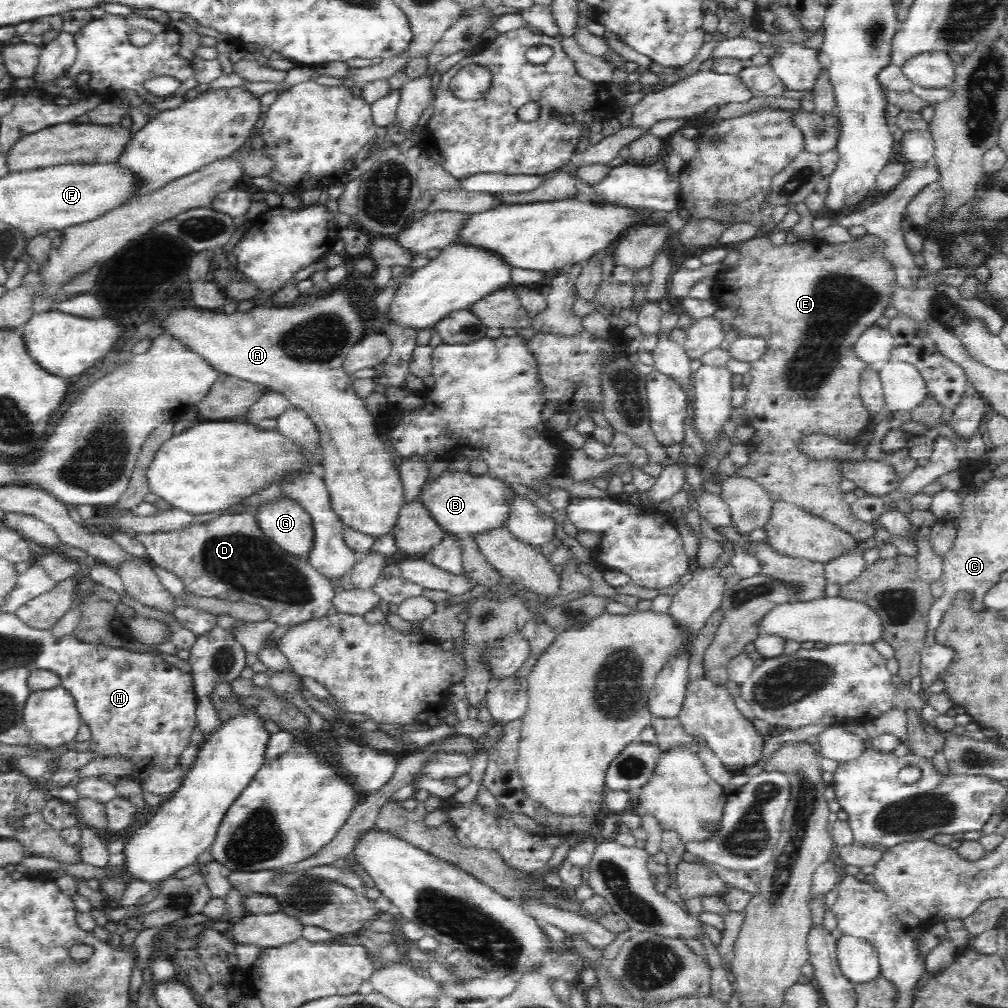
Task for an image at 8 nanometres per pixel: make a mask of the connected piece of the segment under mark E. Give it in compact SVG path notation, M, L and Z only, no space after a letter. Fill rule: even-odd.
M765 234L729 248L740 253L739 264L732 271L724 269L718 276L714 277L711 300L716 302L717 308L730 307L739 311L738 317L728 320L725 323L727 327L735 328L739 332L739 336L758 336L766 339L766 352L764 352L762 358L751 362L749 365L751 382L747 386L746 398L743 404L746 413L746 424L753 428L754 433L754 436L746 442L747 446L750 447L750 450L748 450L750 460L748 460L746 466L739 468L733 476L748 478L756 482L768 494L770 501L782 501L797 505L809 514L818 515L819 518L826 519L827 522L834 524L840 530L846 531L856 541L864 542L876 534L877 526L856 519L851 512L851 506L843 502L843 492L840 488L840 482L843 481L843 477L841 476L841 460L838 458L810 458L810 456L802 452L802 449L798 445L806 436L810 436L810 434L824 434L824 436L836 438L836 440L840 440L842 443L855 444L858 434L871 423L870 413L864 406L861 394L859 393L861 372L868 364L857 357L854 345L858 338L862 336L862 333L871 326L874 326L876 320L880 316L884 316L886 308L891 306L891 292L894 285L896 285L894 267L885 259L882 241L877 236L870 234L845 243L829 243L814 237L808 240L798 240L792 244L784 243L782 246L774 246L769 239L769 235Z

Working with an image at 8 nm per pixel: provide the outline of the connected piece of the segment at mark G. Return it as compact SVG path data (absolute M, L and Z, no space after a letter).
M286 497L257 508L261 532L284 552L309 560L314 547L313 523L300 504Z

